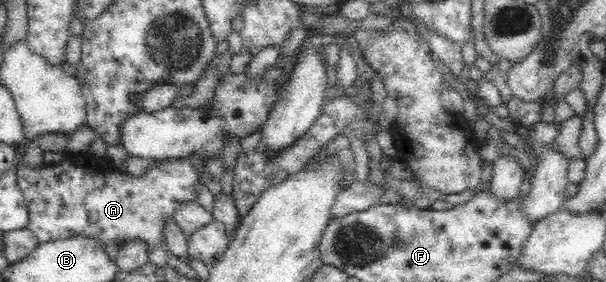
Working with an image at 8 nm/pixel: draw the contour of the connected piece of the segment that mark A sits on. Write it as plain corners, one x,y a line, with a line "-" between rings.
90,151
66,154
60,162
33,171
24,167
21,159
17,165
18,184
28,210
28,230
39,242
55,241
77,236
94,238
102,247
110,242
124,246
131,240
140,239
149,250
164,247
166,222
184,203
197,203
197,188
202,184
197,170
188,159
154,161
142,176
132,175
122,168
115,168
108,158
96,158

